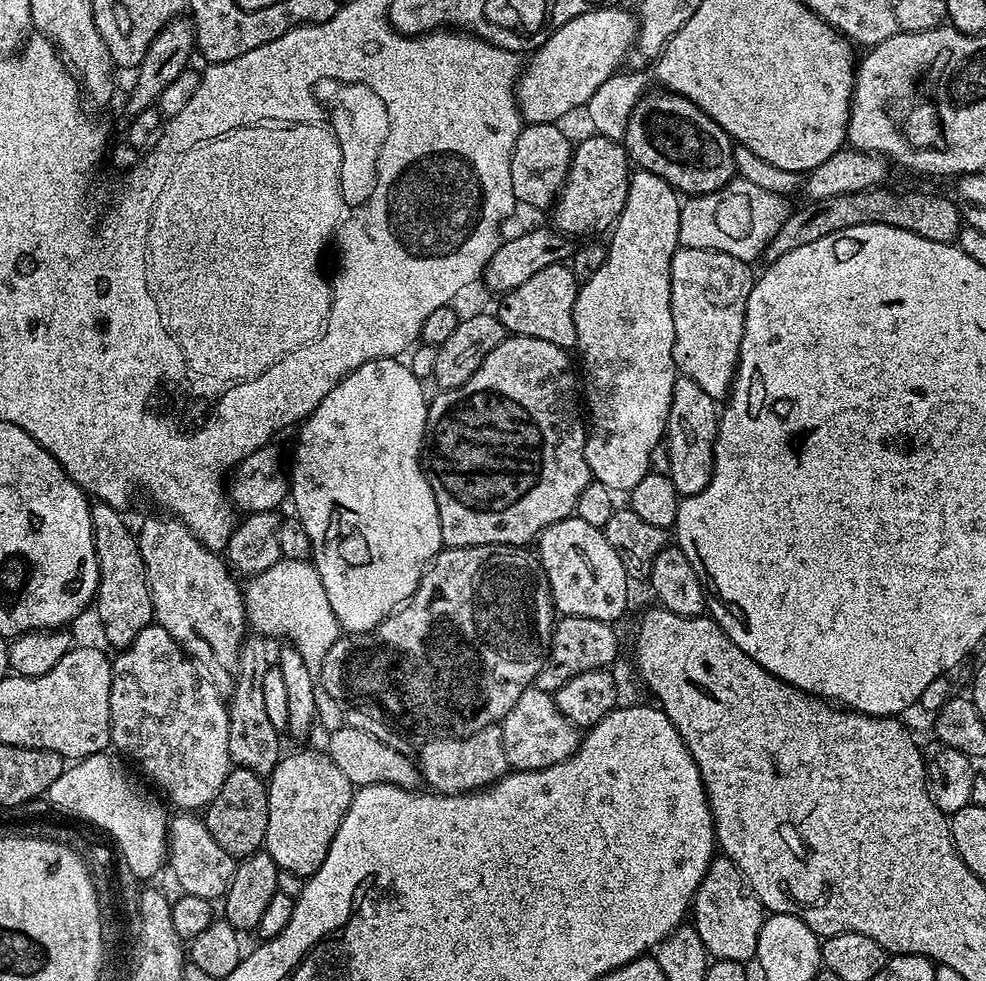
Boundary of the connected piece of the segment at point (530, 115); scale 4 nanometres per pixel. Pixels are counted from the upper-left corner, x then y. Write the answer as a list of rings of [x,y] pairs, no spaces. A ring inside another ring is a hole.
[[[601,6],[591,8],[589,12],[584,12],[578,18],[570,18],[570,22],[566,22],[562,26],[558,26],[548,35],[548,41],[541,44],[539,48],[531,53],[530,59],[527,61],[526,67],[520,73],[520,79],[516,81],[516,105],[520,108],[520,115],[528,124],[555,124],[563,121],[563,116],[571,114],[575,108],[583,109],[590,97],[594,94],[594,90],[598,90],[598,86],[602,86],[602,82],[606,82],[606,78],[616,75],[618,69],[627,61],[628,52],[631,51],[633,45],[637,41],[638,20],[635,15],[632,16],[624,8],[607,8]]]

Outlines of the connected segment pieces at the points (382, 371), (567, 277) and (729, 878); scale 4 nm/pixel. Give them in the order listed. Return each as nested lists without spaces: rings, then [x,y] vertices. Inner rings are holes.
[[[396,358],[387,360],[367,360],[353,372],[342,379],[318,402],[314,411],[305,416],[299,425],[300,433],[296,436],[296,449],[292,452],[292,468],[290,464],[290,504],[293,504],[294,515],[306,526],[306,534],[310,534],[312,543],[311,563],[315,564],[322,578],[322,586],[326,586],[326,598],[330,598],[330,610],[334,610],[334,618],[338,618],[341,629],[348,634],[372,634],[379,629],[380,624],[393,610],[400,607],[404,601],[416,593],[424,567],[431,564],[440,552],[444,539],[438,518],[438,506],[428,485],[428,477],[422,467],[422,449],[426,444],[426,429],[428,427],[429,401],[424,400],[422,381],[413,374],[407,363],[399,364]]]
[[[567,263],[551,264],[546,270],[538,270],[534,278],[526,278],[522,286],[513,292],[503,293],[498,315],[505,333],[513,336],[542,338],[542,342],[554,342],[554,346],[565,350],[576,348],[574,306],[578,281]]]
[[[717,855],[710,862],[696,891],[690,912],[693,917],[696,915],[694,926],[709,957],[744,964],[752,955],[757,955],[766,909],[748,887],[738,866],[727,856]]]

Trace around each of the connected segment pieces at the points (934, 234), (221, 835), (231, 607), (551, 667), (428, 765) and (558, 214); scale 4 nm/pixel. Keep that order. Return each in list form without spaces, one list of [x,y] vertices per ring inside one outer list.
[[[889,186],[858,190],[849,196],[831,196],[805,203],[805,208],[789,211],[784,225],[778,234],[764,249],[762,256],[771,262],[782,258],[782,254],[790,254],[790,250],[798,250],[798,246],[810,246],[810,242],[818,242],[818,238],[826,238],[826,234],[834,234],[838,230],[846,230],[850,226],[866,226],[867,224],[885,224],[902,230],[910,230],[910,234],[918,234],[918,238],[930,238],[930,242],[951,244],[962,231],[962,208],[955,199],[947,200],[936,192],[895,192]]]
[[[233,767],[226,782],[222,782],[222,790],[218,790],[207,808],[203,809],[202,819],[210,834],[214,834],[214,842],[218,842],[226,854],[243,858],[261,851],[268,821],[268,786],[265,777],[254,774],[254,770]]]
[[[171,514],[159,515],[146,517],[144,525],[138,528],[138,547],[146,570],[155,623],[164,628],[166,634],[174,638],[174,642],[184,647],[185,652],[207,673],[217,688],[231,689],[240,661],[240,651],[250,628],[244,611],[241,585],[236,585],[237,577],[230,571],[229,565],[221,557],[220,561],[216,557],[219,555],[204,545],[181,520]]]
[[[560,616],[552,629],[552,644],[548,647],[548,656],[544,660],[542,670],[536,675],[535,688],[543,692],[555,693],[574,674],[586,674],[586,670],[611,669],[616,655],[620,652],[620,640],[611,623],[598,618],[582,618],[581,616]]]
[[[499,725],[478,730],[478,734],[459,738],[428,740],[420,748],[418,767],[423,783],[440,794],[463,794],[489,788],[509,771]]]
[[[588,134],[581,144],[577,143],[572,149],[566,182],[550,209],[556,231],[569,238],[588,238],[591,232],[607,233],[626,206],[628,164],[630,157],[623,143],[595,134]]]

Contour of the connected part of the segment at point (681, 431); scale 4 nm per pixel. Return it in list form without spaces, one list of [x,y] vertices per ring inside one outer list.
[[[677,375],[666,433],[670,464],[667,476],[674,482],[681,497],[696,496],[706,490],[712,477],[714,446],[719,430],[718,401],[710,398],[710,394],[706,394],[706,390],[702,390],[702,386],[698,386],[698,382],[689,376]]]

